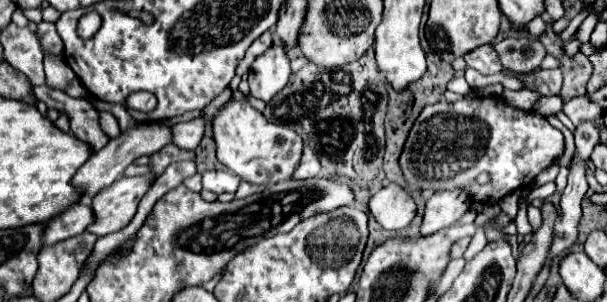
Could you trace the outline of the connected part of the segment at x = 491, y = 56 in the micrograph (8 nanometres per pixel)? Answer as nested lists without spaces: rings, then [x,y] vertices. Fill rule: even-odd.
[[[487,44],[481,48],[475,48],[473,52],[465,54],[465,62],[469,68],[481,72],[481,74],[495,74],[501,72],[501,62],[497,58],[497,52]]]

